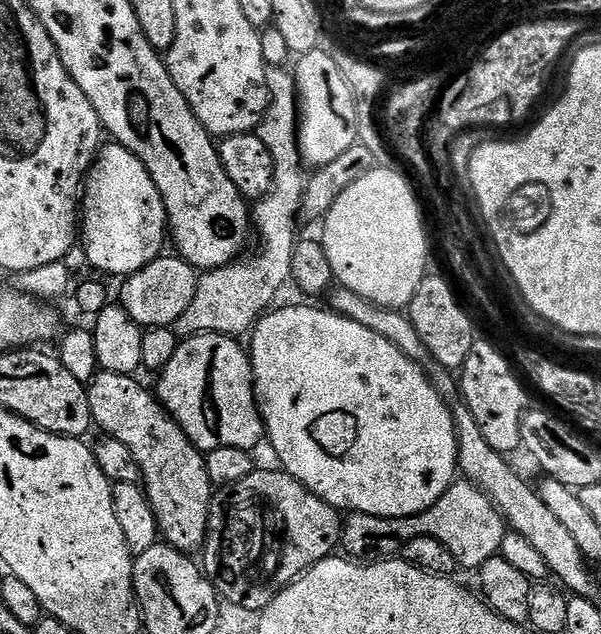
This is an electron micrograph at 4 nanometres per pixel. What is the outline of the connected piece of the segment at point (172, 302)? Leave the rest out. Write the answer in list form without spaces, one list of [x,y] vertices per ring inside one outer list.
[[[177,257],[153,259],[147,267],[140,269],[123,282],[126,284],[122,287],[120,306],[128,313],[128,317],[143,329],[173,328],[174,322],[182,316],[184,309],[192,305],[192,297],[196,295],[199,278],[199,272],[182,259]]]

